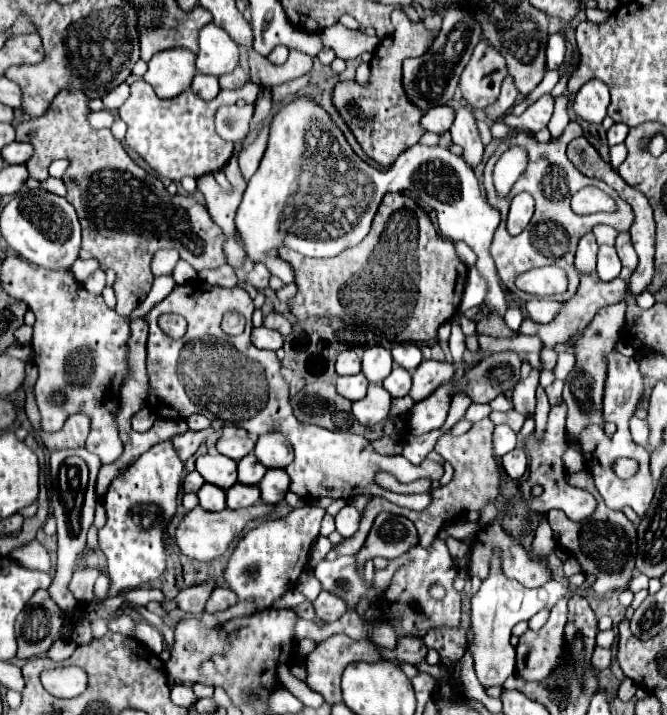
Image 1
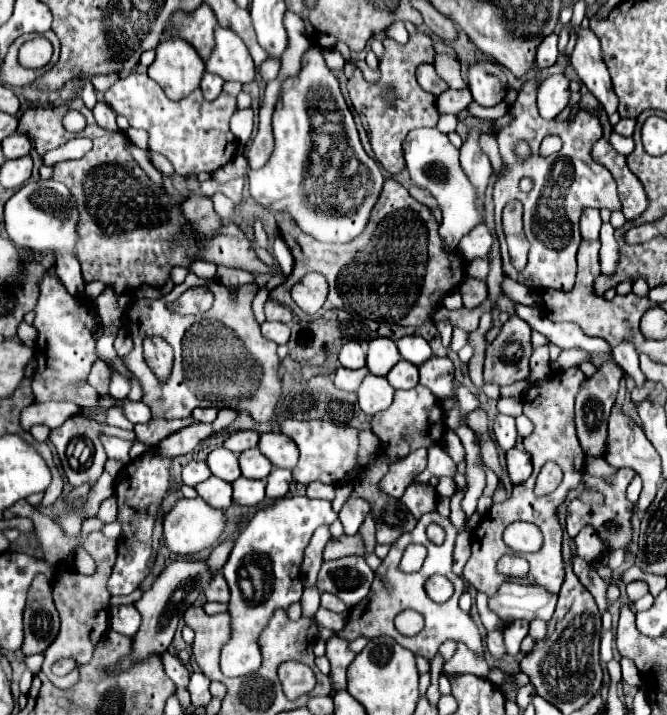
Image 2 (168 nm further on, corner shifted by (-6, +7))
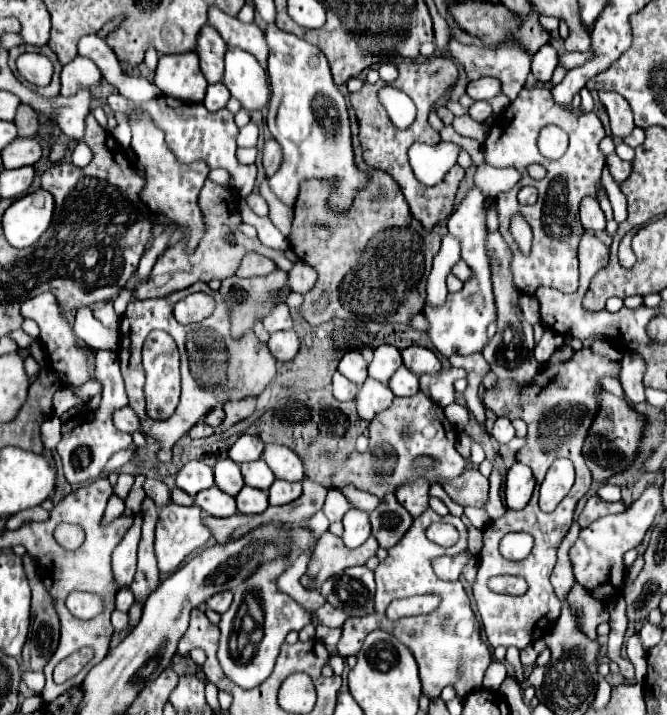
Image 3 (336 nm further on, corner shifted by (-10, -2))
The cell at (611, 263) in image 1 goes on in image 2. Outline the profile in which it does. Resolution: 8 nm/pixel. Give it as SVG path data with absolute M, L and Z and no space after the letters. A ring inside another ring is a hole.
M602 224L602 230L600 230L600 268L602 268L602 274L606 278L612 278L618 270L618 262L620 262L620 246L614 238L614 228L612 224Z

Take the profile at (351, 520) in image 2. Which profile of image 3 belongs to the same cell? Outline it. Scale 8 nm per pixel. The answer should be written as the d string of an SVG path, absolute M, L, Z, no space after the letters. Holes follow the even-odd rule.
M352 509L344 515L344 533L342 533L342 541L348 549L356 549L360 547L368 537L370 537L370 521L368 521L368 513L366 511L358 511Z

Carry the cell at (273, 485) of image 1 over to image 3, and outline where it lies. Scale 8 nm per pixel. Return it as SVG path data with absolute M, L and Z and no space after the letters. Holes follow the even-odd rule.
M274 481L274 485L270 487L270 505L286 505L298 499L300 493L302 493L302 483Z

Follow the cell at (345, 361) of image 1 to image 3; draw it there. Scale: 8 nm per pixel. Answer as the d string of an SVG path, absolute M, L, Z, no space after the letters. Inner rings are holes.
M350 351L346 353L342 359L340 359L340 365L338 365L338 371L348 377L352 383L356 383L358 387L366 381L368 377L368 371L366 371L366 361L362 357L360 351Z

